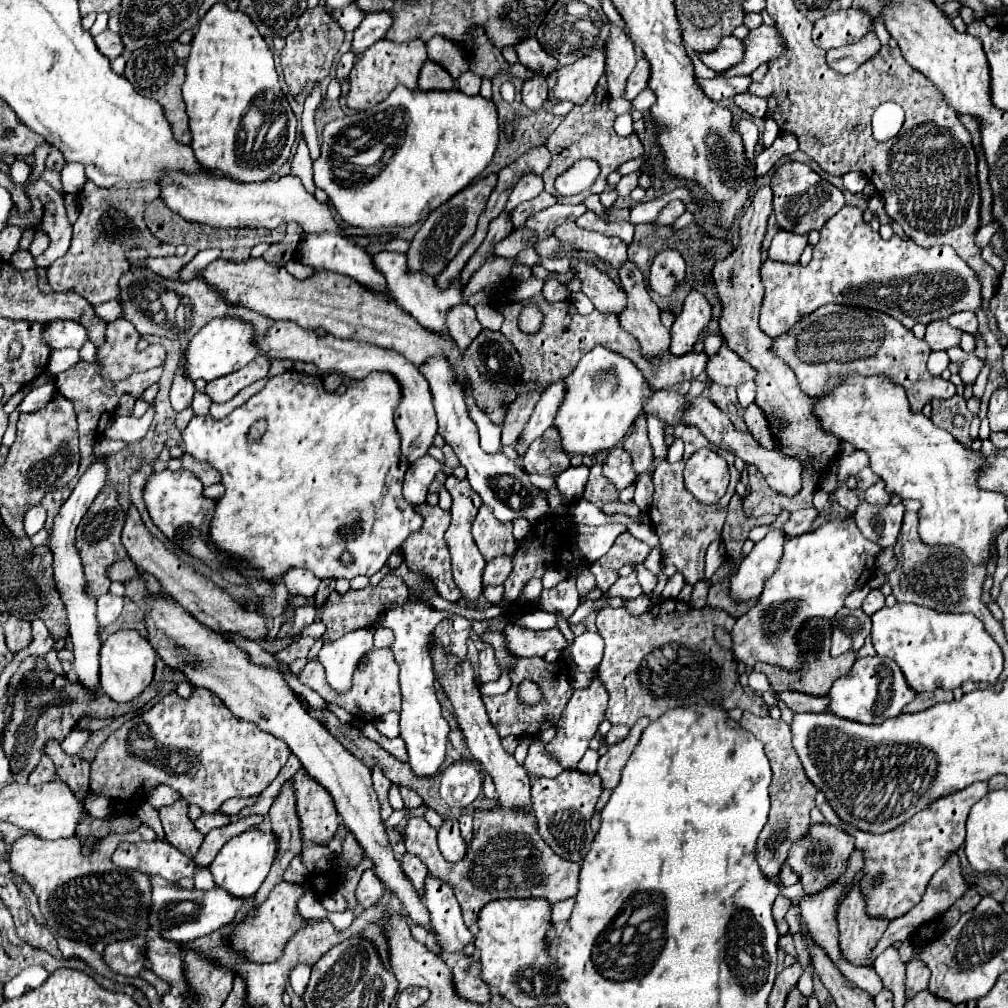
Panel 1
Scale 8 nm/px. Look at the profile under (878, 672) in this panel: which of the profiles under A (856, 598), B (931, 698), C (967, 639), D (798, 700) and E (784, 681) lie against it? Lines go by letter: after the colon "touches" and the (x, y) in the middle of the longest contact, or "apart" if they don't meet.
A: apart
B: touches (909, 702)
C: touches (899, 669)
D: touches (828, 703)
E: touches (841, 675)

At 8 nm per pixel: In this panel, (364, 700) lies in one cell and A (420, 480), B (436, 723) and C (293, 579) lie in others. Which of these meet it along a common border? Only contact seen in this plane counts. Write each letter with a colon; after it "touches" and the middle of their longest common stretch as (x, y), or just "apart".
A: apart
B: touches (399, 678)
C: apart

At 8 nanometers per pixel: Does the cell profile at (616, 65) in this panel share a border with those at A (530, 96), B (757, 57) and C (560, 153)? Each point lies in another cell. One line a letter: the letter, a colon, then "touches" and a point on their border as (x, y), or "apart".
A: apart
B: apart
C: touches (607, 86)

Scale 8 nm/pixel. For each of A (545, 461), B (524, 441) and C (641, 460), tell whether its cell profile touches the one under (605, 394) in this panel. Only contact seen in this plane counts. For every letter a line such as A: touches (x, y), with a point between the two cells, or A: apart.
A: touches (560, 442)
B: touches (559, 404)
C: touches (632, 426)

